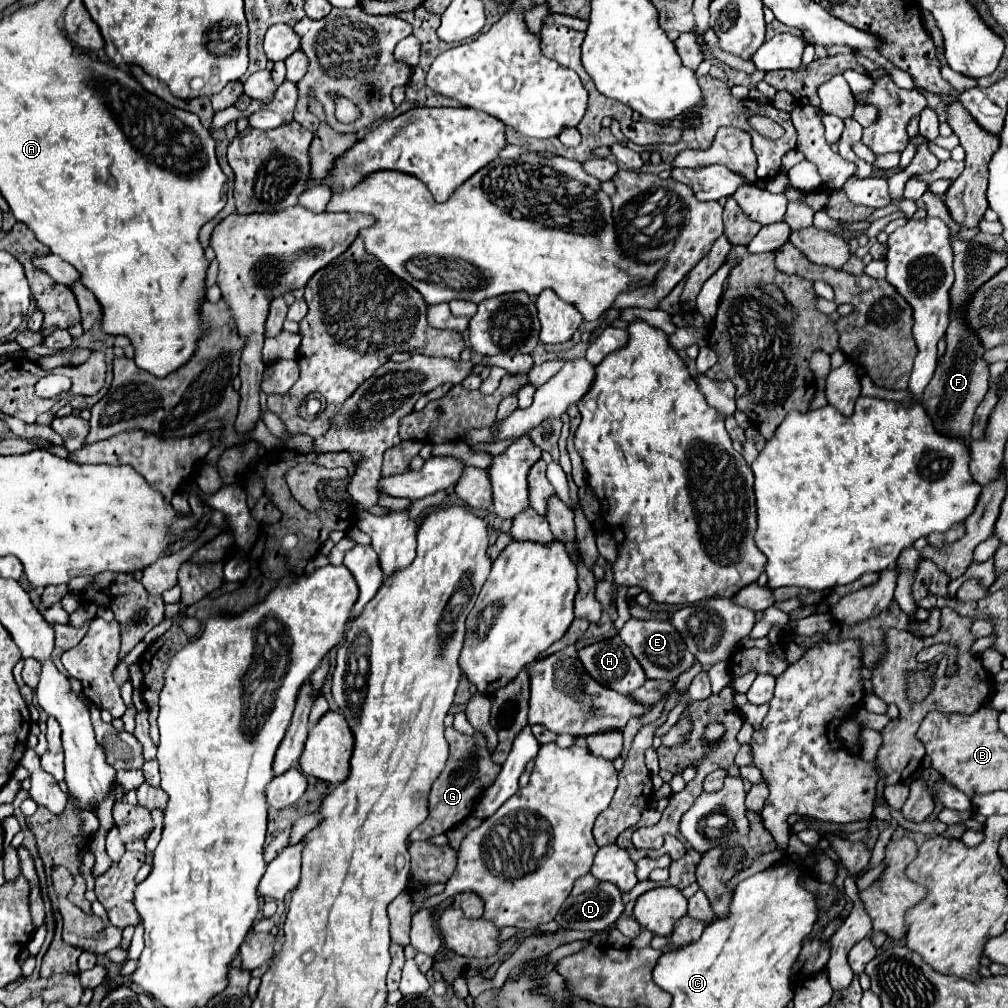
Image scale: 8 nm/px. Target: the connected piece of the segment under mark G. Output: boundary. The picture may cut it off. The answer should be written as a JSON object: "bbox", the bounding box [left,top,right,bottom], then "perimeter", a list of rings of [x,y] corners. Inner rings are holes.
{"bbox":[409,727,501,841],"perimeter":[[[447,727],[445,739],[449,743],[449,759],[441,775],[431,785],[429,817],[409,835],[409,841],[425,841],[433,835],[447,833],[451,827],[455,827],[465,817],[469,817],[477,797],[483,793],[485,787],[489,787],[495,781],[495,777],[501,771],[501,767],[493,763],[491,753],[487,751],[487,739],[481,733],[475,733],[469,737],[469,735],[455,731],[453,727]]]}

